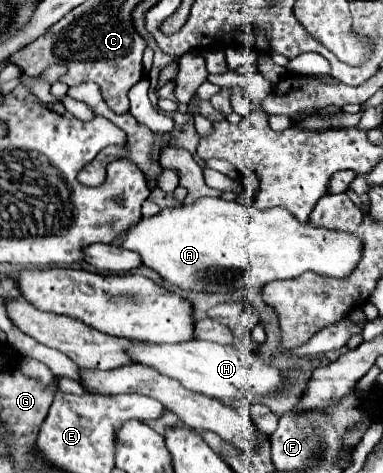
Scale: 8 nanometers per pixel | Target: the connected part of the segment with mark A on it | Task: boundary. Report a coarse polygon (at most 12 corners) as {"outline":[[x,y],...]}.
{"outline":[[222,197],[116,245],[184,291],[344,277],[356,235]]}

